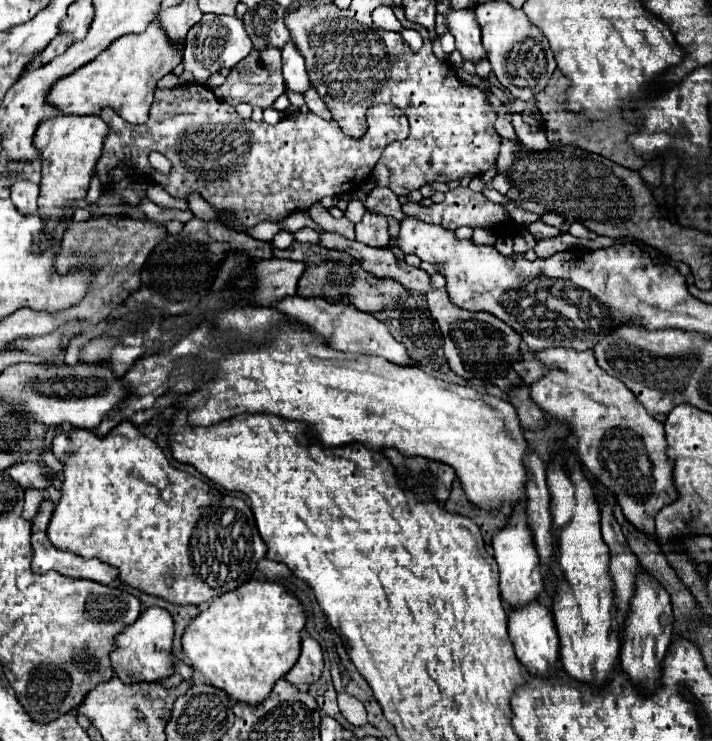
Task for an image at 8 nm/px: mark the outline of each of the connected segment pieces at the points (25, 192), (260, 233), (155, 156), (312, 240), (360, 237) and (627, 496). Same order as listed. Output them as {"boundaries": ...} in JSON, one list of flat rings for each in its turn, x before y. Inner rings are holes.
{"boundaries":[[[20,180,10,188,10,192,12,192,10,198,12,198,18,212,22,212,24,216,36,214,36,210,38,210,38,206,36,206,38,186,36,184,30,184,28,180]],[[260,222,260,224,256,224,254,228,246,228,244,232,246,232,248,236,252,236,252,238,268,240,268,242,270,242,278,230,274,230,274,224,272,224,272,222]],[[152,152,152,154,150,154,150,164,152,164,152,168,156,168,156,170,160,170,160,172,164,172,164,174,170,172,170,162,168,162,168,158,162,156,160,152]],[[302,228,302,230,294,232,294,238,296,238,296,242,308,242,308,244,318,244,320,242,320,236,310,228]],[[366,212,364,218,356,224,356,240,372,248,386,248,390,242,388,218,376,212]],[[550,348,538,352,538,358,548,364,548,374,534,382,530,386,532,400,548,414,564,420,570,430,578,438,576,454,584,468,600,480,606,488,610,488,616,494,616,500,630,524,636,526,636,530,644,534,654,534,654,518,656,514,678,500,678,490,674,486,674,464,670,464,670,458,666,454,666,438,664,438,664,426,656,422,646,408,636,400,636,396,614,376,608,376,594,360,594,350,576,352,576,350,564,350,564,348]]]}

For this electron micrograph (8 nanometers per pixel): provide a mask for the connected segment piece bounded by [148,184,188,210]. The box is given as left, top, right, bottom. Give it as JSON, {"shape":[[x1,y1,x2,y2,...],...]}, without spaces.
{"shape":[[150,184,150,188,148,188,148,196,150,196,150,200,154,202,154,204,158,204,160,208,176,208,176,210,188,210,188,206,186,206,186,202,184,200,174,200,166,190,162,190,160,186,156,186,156,184]]}

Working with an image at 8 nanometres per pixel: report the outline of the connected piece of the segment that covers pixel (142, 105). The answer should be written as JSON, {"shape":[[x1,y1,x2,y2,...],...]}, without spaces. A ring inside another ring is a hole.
{"shape":[[152,22,142,34,128,34,114,40,96,60,88,62,72,76,52,84,48,100,62,114,98,114,102,108,112,108,130,124,144,124,154,100,154,90,160,78,170,74,182,62,182,48,176,48,166,38,158,22]]}

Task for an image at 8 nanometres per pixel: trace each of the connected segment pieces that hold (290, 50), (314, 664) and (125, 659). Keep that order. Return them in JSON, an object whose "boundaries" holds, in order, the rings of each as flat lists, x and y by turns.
{"boundaries":[[[292,42,282,48,282,68,284,68,284,84,288,90,304,94,310,88,310,80,304,68,304,58,296,50]],[[304,634,302,654,298,658,298,664,284,678,294,686,304,688,322,676,322,668,324,668,324,658,322,658,320,644,308,634]],[[152,606,140,618,124,628,124,632,116,638,116,650,112,652,112,668,116,676,126,682,126,684,136,684,136,682,160,682,168,676,172,676,172,638,174,638,174,622,172,616,158,608]]]}

